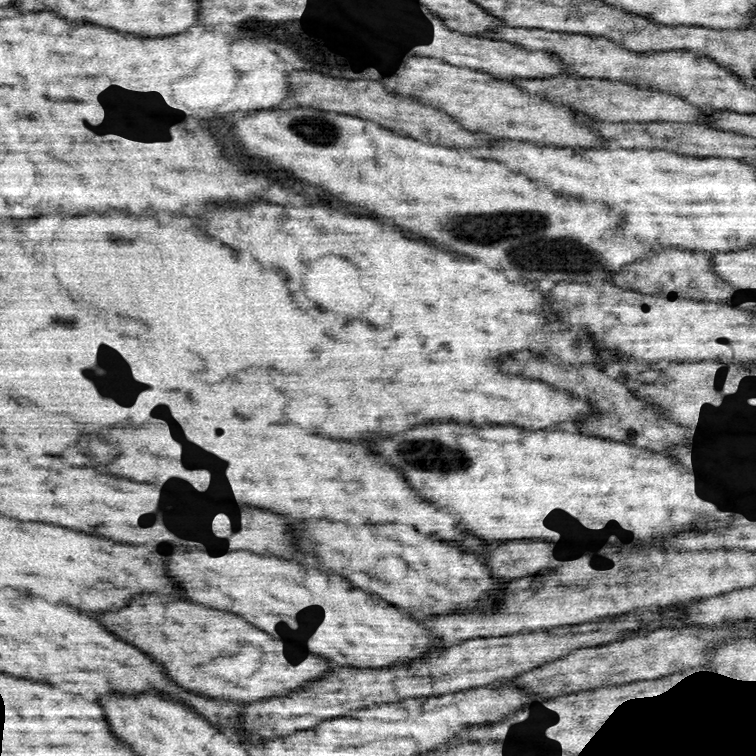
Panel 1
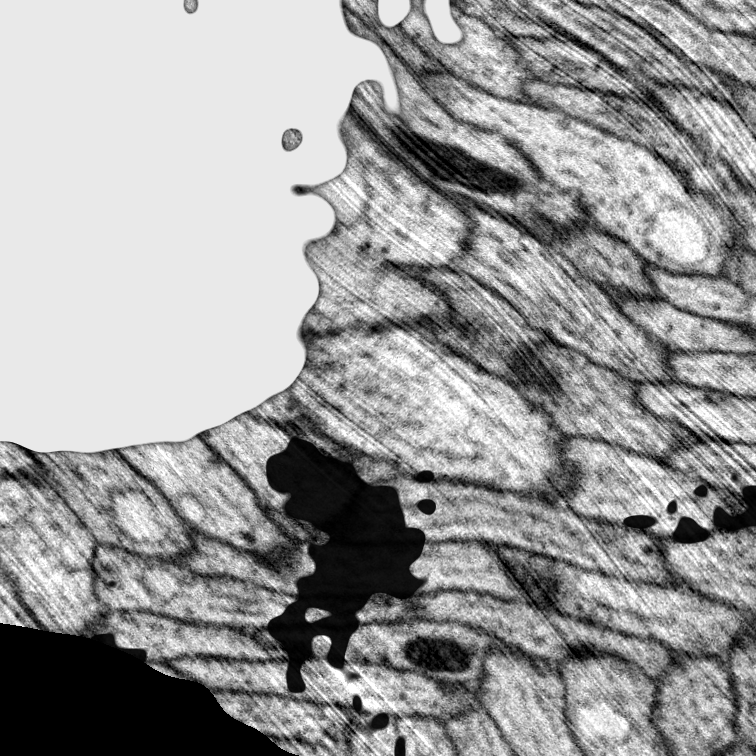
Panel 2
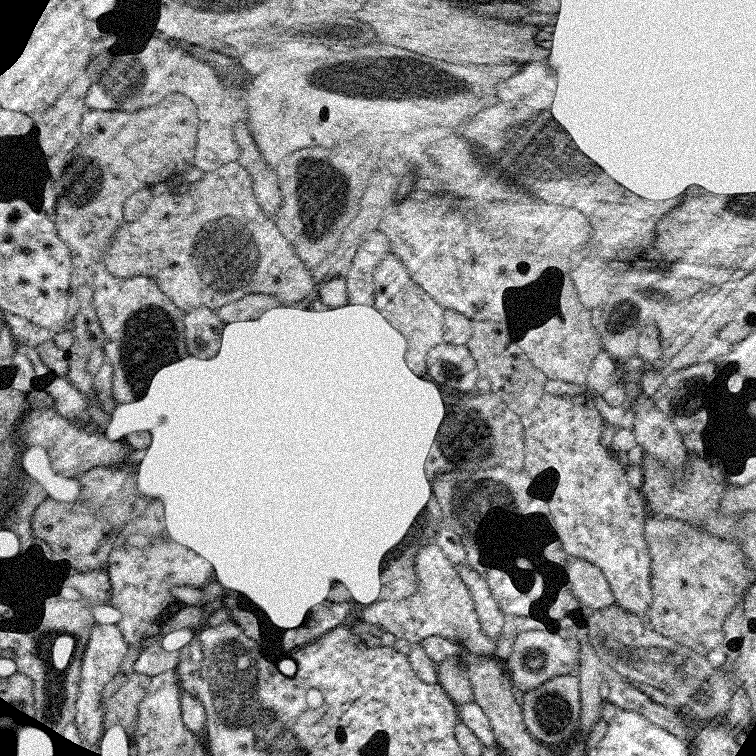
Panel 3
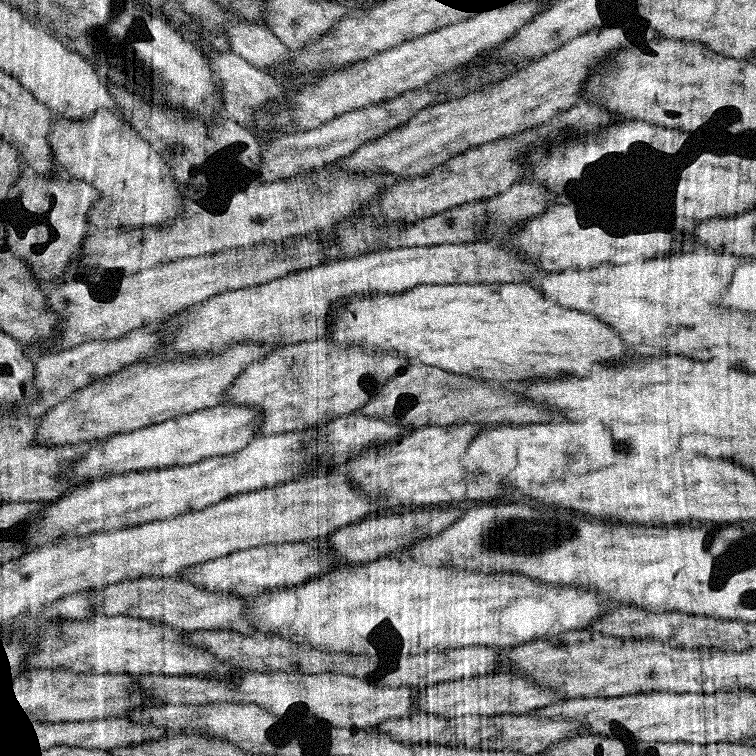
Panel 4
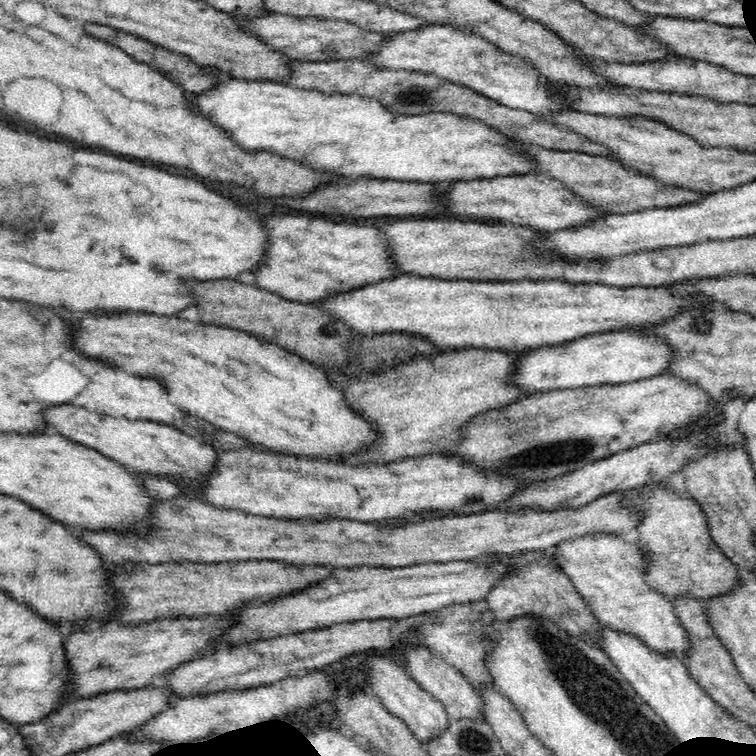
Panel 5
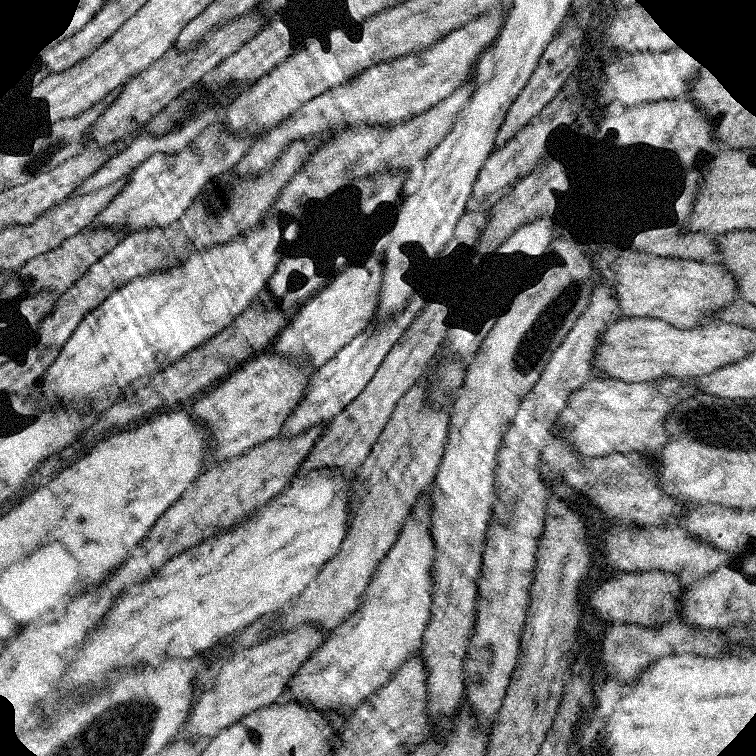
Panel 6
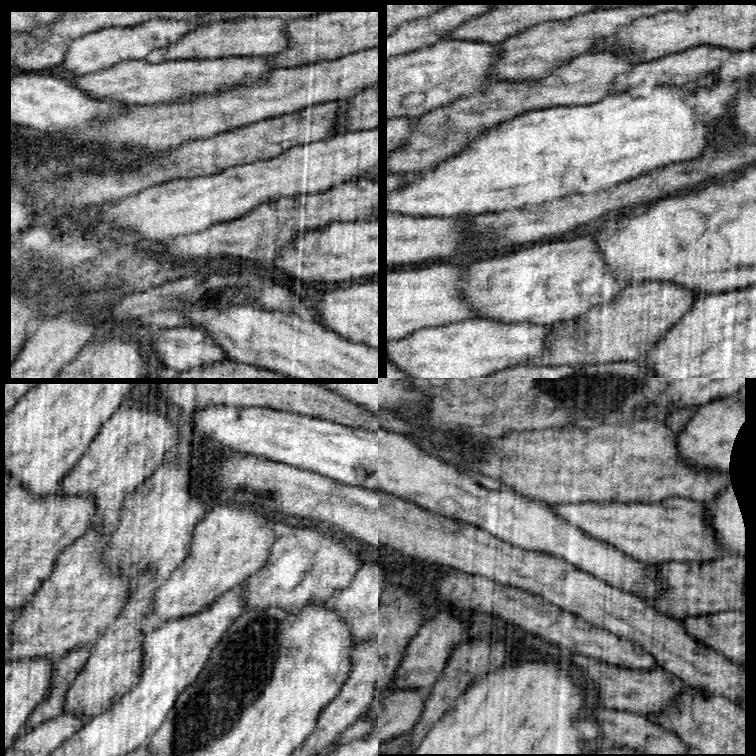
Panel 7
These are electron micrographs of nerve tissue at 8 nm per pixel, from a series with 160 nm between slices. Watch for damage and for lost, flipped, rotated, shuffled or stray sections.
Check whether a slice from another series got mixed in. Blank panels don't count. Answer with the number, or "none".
3

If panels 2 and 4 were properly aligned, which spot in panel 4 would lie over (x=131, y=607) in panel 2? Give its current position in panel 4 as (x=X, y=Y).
(x=562, y=0)

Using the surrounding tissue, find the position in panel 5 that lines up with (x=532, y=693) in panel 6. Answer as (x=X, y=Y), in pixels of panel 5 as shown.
(x=213, y=622)

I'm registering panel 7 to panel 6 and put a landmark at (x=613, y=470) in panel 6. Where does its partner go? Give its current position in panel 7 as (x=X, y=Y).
(x=335, y=619)

